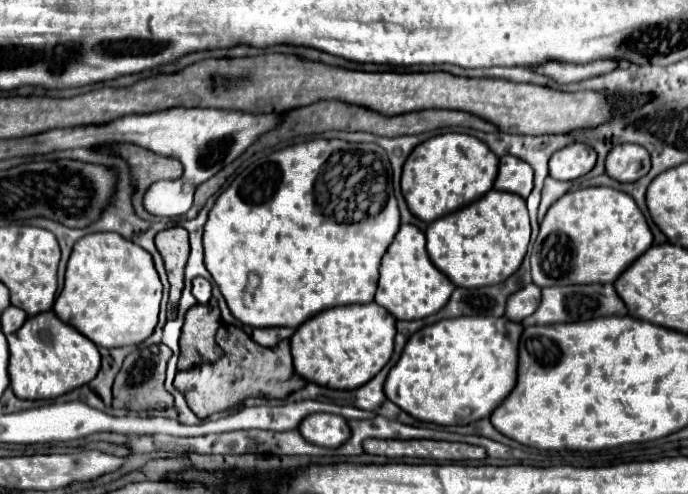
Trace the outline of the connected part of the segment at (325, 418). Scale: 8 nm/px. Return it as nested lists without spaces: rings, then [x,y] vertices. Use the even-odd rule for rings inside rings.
[[[314,413],[300,423],[302,437],[320,447],[340,447],[350,437],[350,427],[344,417],[330,413]]]

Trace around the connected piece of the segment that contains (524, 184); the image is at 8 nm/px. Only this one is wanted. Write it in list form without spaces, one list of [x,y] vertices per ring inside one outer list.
[[[504,155],[500,157],[500,171],[494,181],[496,191],[516,193],[520,197],[528,197],[532,191],[532,169],[528,163],[520,161],[518,157]]]

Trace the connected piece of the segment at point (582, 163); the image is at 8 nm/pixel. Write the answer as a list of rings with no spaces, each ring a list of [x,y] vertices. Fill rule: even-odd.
[[[572,143],[550,157],[550,177],[572,181],[586,175],[596,163],[596,151],[586,143]]]

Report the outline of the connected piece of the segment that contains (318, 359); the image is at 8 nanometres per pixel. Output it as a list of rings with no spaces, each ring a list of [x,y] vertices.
[[[378,303],[332,307],[302,323],[294,333],[294,369],[306,381],[330,389],[356,389],[392,357],[396,319]]]

